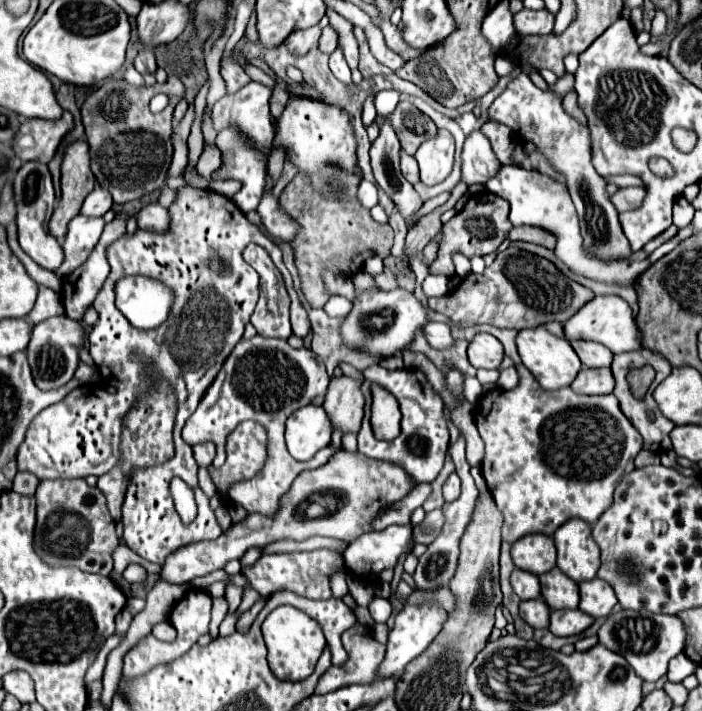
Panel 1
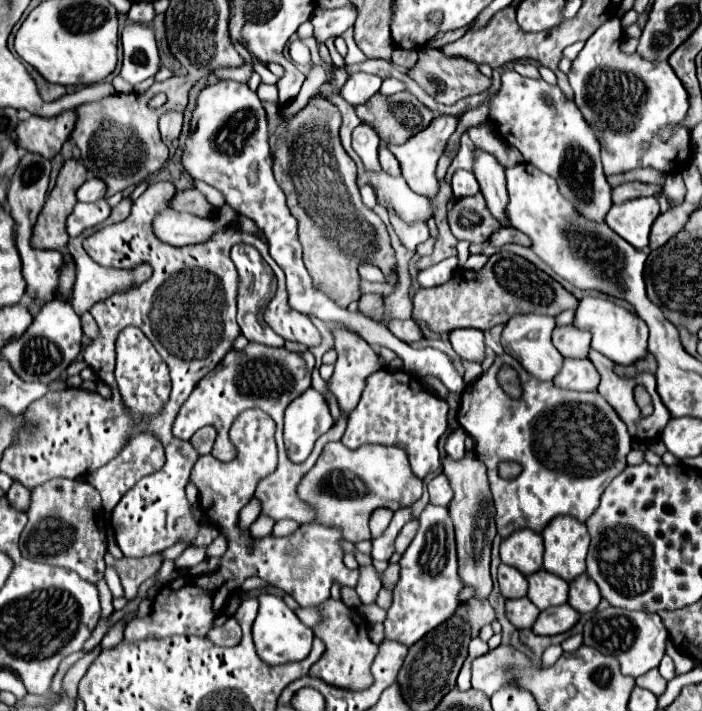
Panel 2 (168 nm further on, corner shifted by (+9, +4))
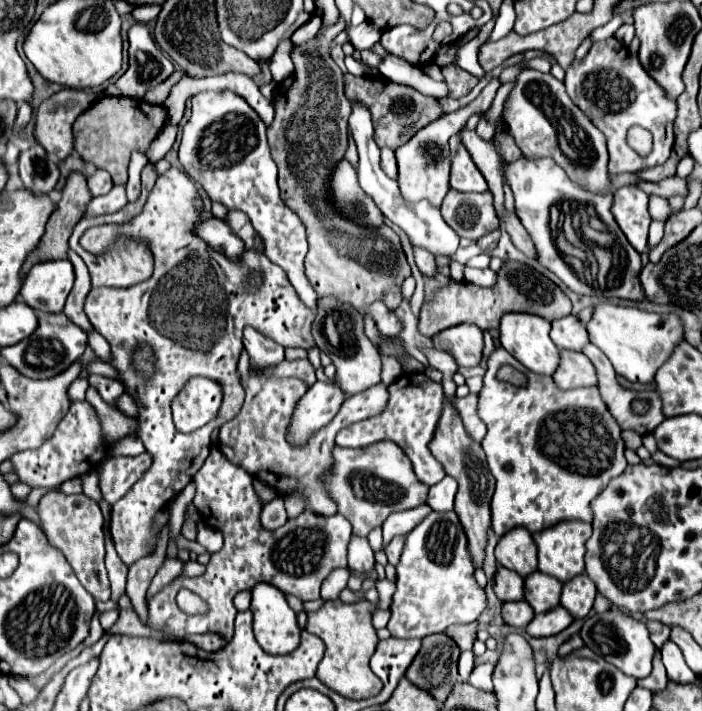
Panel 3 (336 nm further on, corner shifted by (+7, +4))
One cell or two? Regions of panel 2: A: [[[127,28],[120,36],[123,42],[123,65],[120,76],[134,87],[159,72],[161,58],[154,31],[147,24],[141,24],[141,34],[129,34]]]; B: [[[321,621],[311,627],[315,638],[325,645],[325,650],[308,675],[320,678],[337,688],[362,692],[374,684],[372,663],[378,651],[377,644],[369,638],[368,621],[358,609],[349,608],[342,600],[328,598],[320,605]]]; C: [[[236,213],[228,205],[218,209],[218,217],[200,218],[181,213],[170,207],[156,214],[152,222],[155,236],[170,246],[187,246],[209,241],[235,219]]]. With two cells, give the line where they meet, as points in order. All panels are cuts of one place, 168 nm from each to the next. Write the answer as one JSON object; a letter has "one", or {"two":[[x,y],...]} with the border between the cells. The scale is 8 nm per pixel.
{"A":"one","B":"one","C":"one"}

